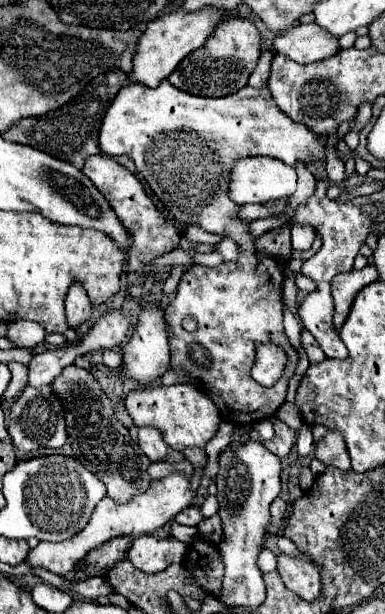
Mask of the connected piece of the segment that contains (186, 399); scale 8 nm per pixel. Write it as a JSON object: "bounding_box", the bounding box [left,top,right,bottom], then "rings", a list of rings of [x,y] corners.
{"bounding_box":[126,383,222,451],"rings":[[[190,383],[134,389],[126,395],[126,409],[136,427],[156,427],[162,433],[162,439],[176,451],[184,451],[186,447],[204,447],[216,435],[218,423],[222,421],[212,399]]]}

